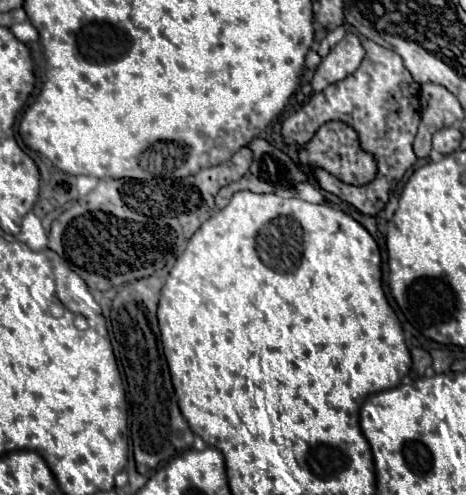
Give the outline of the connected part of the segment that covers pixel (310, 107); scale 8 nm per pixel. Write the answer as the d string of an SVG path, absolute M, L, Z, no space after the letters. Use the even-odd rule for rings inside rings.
M361 36L361 44L365 48L365 58L361 66L345 80L329 84L323 92L315 94L301 110L285 118L285 122L281 124L281 138L285 144L295 144L297 150L303 150L315 136L317 128L321 128L323 124L333 120L349 124L359 134L361 150L375 158L377 176L365 186L353 186L337 180L337 176L325 172L325 168L311 166L311 172L321 190L335 194L343 202L353 204L363 214L375 216L385 208L391 188L417 162L417 156L413 152L413 140L421 120L421 106L419 84L411 78L401 56L375 44L365 36Z

